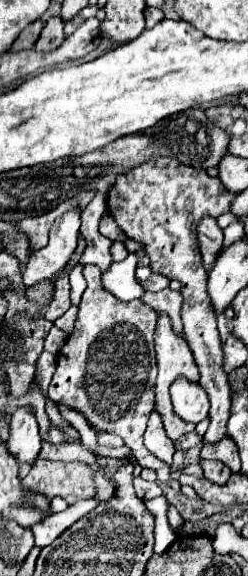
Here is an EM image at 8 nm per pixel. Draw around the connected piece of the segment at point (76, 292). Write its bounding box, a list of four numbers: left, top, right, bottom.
[69,265,87,306]

